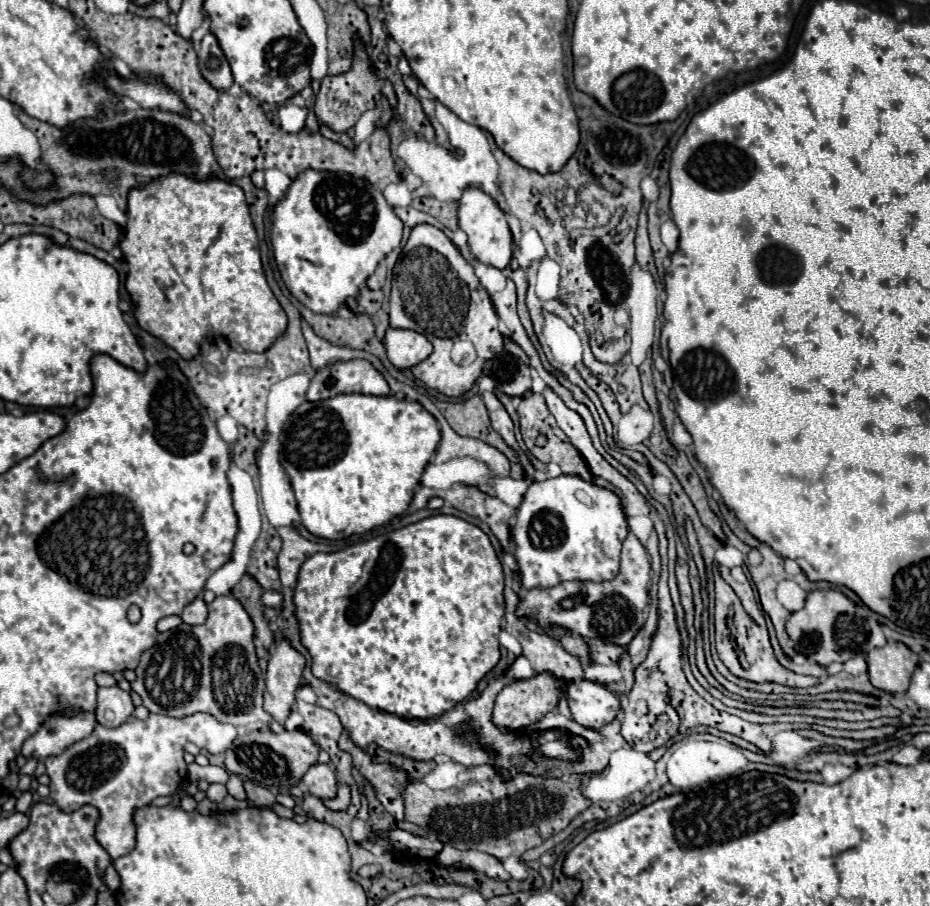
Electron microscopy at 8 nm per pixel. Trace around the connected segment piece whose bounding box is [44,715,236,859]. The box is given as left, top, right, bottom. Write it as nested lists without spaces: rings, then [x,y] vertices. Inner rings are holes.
[[[150,715],[146,721],[130,717],[116,729],[96,725],[90,737],[44,761],[50,777],[50,797],[66,813],[82,805],[94,805],[100,811],[96,839],[112,859],[118,859],[128,855],[136,845],[134,811],[150,805],[156,797],[172,795],[184,779],[186,741],[218,755],[224,753],[234,739],[236,727],[216,721],[212,715],[190,715],[188,719]]]

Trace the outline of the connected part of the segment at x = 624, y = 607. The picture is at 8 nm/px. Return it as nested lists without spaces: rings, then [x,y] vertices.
[[[630,533],[622,547],[620,575],[608,583],[560,583],[550,589],[520,593],[516,617],[534,621],[538,627],[562,627],[586,641],[602,639],[614,645],[628,645],[644,627],[642,611],[648,605],[650,559],[644,545]]]

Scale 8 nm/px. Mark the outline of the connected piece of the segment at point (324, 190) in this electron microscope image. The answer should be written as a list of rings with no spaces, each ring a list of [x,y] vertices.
[[[302,171],[272,211],[270,243],[282,281],[304,307],[320,315],[336,315],[348,297],[358,299],[360,285],[400,239],[402,223],[384,195],[348,173]]]

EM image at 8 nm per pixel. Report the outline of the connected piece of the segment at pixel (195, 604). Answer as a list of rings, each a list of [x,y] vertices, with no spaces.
[[[198,595],[190,605],[186,605],[186,609],[184,609],[184,613],[180,617],[188,625],[200,625],[200,623],[204,623],[206,617],[208,617],[208,605],[204,603],[202,595]]]

